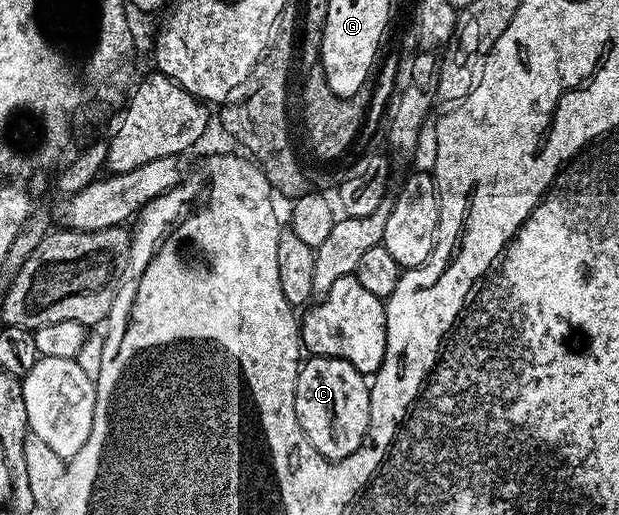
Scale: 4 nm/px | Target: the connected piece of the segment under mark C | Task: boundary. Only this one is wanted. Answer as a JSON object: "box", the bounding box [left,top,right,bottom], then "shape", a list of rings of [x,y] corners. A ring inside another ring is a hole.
{"box":[294,356,371,460],"shape":[[[309,356],[300,365],[294,392],[295,415],[311,445],[319,454],[323,454],[323,458],[342,460],[359,450],[359,446],[365,440],[365,435],[369,433],[369,419],[371,418],[369,386],[370,381],[362,376],[359,370],[355,370],[351,362],[343,362],[343,358]]]}

